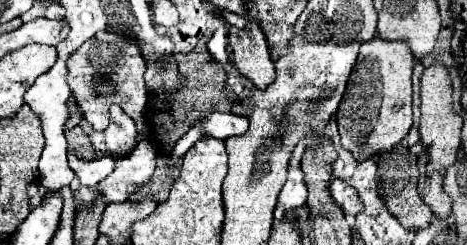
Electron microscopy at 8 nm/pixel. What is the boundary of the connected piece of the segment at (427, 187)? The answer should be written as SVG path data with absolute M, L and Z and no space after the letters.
M421 153L417 163L419 163L419 171L421 171L417 191L423 199L423 203L433 211L435 219L447 219L451 215L451 203L449 203L449 197L443 193L443 187L441 187L443 185L443 175L439 171L433 173L433 175L425 173L427 153Z

